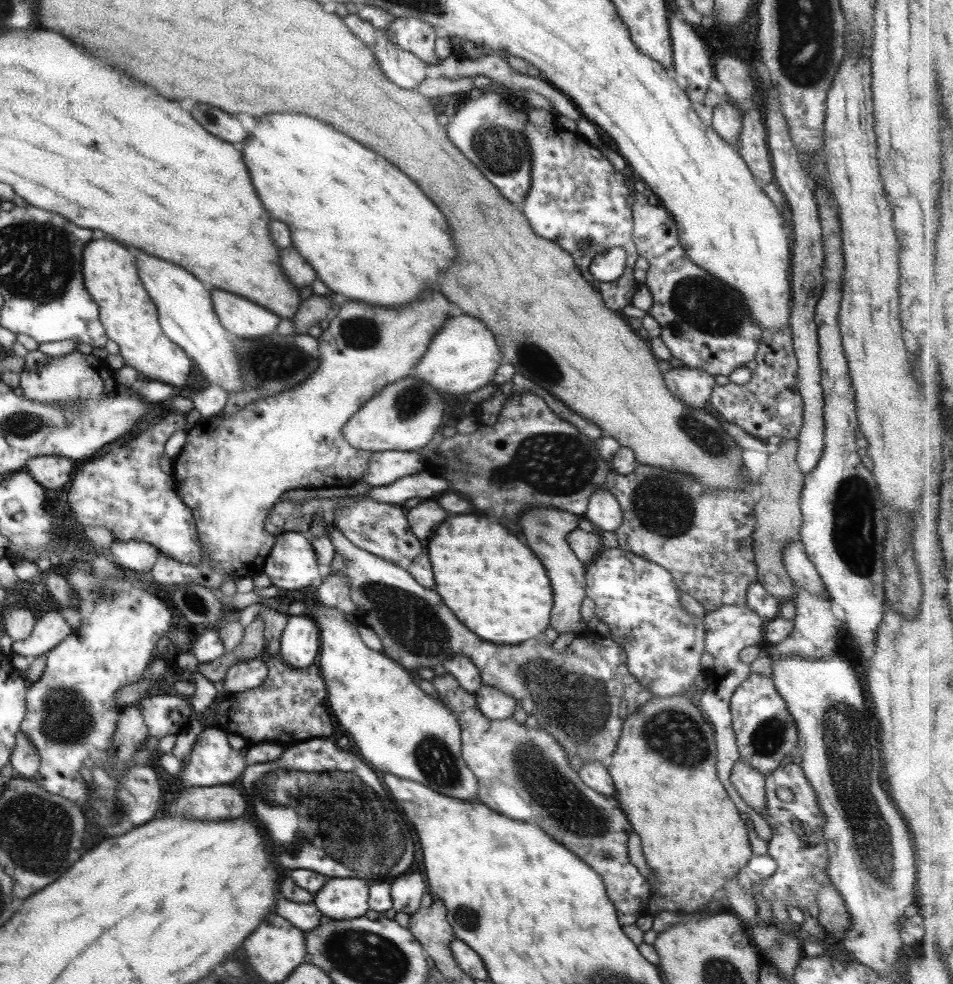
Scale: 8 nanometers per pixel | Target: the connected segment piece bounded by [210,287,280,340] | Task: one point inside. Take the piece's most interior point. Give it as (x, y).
(244, 319)

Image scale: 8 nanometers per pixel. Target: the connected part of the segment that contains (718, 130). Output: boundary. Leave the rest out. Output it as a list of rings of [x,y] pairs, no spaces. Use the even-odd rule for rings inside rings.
[[[731,102],[721,103],[712,109],[710,118],[712,130],[725,143],[737,148],[739,130],[741,129],[742,112]]]

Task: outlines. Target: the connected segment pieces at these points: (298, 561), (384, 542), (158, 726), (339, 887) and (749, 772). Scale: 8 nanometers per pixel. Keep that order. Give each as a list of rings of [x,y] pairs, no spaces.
[[[292,528],[275,536],[262,567],[270,584],[283,590],[299,589],[317,583],[322,571],[307,535]]]
[[[349,499],[333,511],[331,527],[335,527],[349,543],[381,560],[387,560],[406,570],[411,560],[421,554],[420,540],[415,539],[406,515],[399,506],[377,502],[373,499]]]
[[[156,691],[137,703],[147,727],[149,739],[177,734],[189,722],[191,705],[183,695],[167,695]]]
[[[353,877],[327,878],[311,901],[322,916],[333,920],[363,917],[368,909],[368,885]]]
[[[743,759],[735,760],[730,770],[730,783],[739,796],[759,814],[764,810],[764,774]]]

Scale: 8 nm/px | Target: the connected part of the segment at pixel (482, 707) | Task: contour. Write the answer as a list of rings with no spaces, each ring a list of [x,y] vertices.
[[[481,686],[473,696],[476,700],[476,707],[481,711],[481,714],[489,720],[505,720],[510,718],[515,708],[515,700],[493,687]]]

